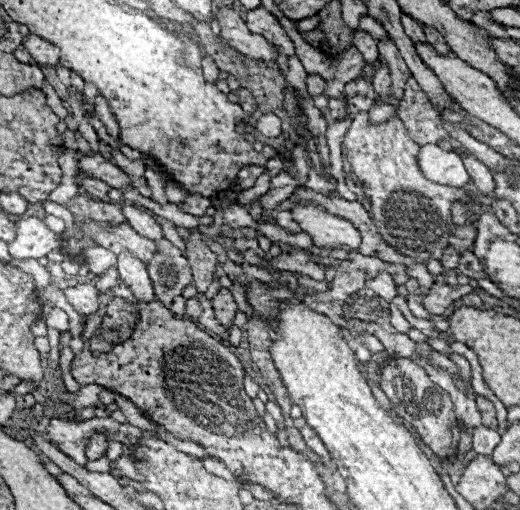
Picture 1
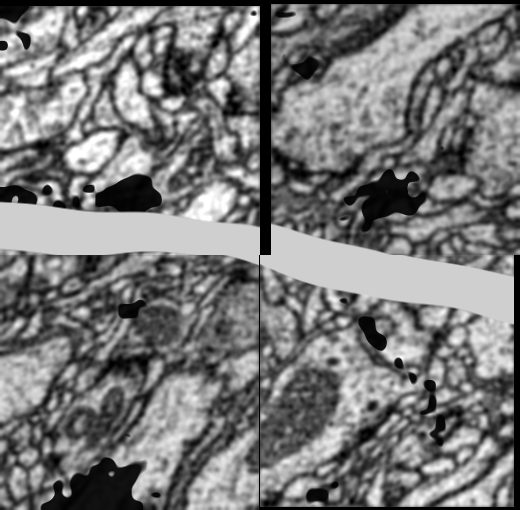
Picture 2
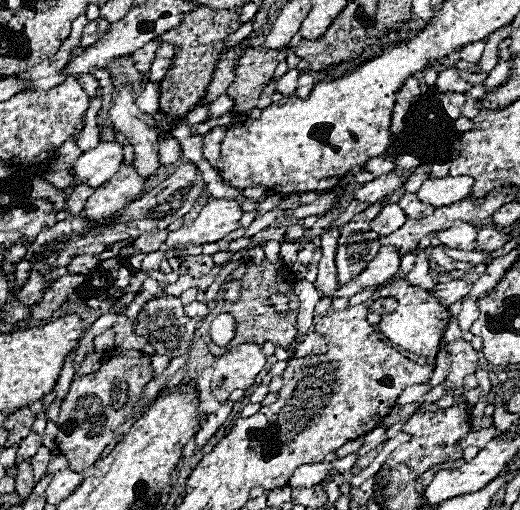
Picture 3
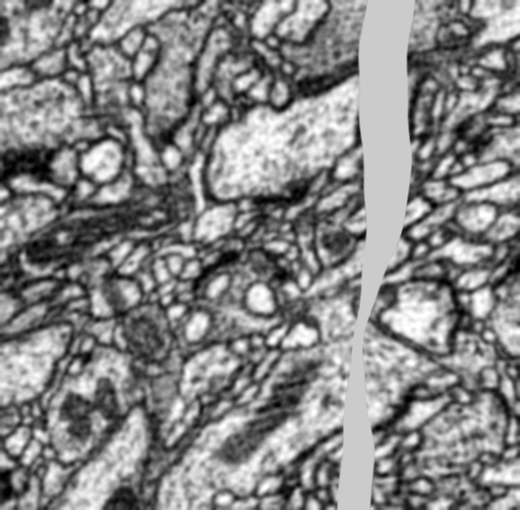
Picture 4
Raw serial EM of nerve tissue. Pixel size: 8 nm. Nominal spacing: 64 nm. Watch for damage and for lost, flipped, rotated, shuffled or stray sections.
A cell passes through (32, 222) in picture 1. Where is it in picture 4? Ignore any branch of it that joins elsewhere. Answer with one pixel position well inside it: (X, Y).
(479, 217)

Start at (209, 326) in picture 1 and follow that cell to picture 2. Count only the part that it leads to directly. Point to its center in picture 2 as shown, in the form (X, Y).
(315, 304)

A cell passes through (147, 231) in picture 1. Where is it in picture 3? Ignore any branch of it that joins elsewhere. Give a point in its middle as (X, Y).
(393, 218)

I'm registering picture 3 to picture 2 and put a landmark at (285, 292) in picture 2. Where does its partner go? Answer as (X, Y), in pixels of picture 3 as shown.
(294, 278)

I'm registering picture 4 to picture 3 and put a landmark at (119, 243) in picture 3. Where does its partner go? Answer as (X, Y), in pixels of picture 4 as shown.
(114, 244)

